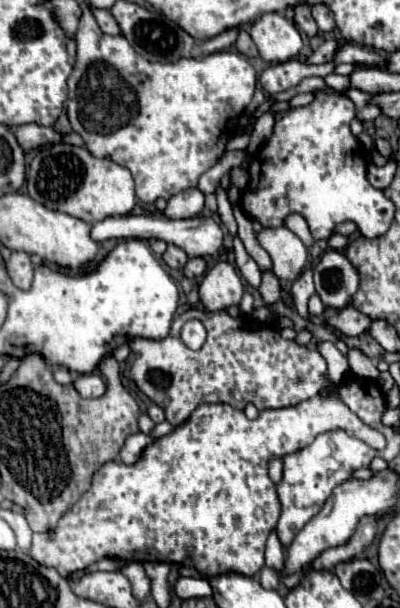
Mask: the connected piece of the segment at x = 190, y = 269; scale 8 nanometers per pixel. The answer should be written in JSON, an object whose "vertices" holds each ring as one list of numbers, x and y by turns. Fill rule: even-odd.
{"vertices":[[194,257,194,259,188,259,188,263,184,265,184,275,188,279,198,279,206,273,206,261,200,259,200,257]]}

